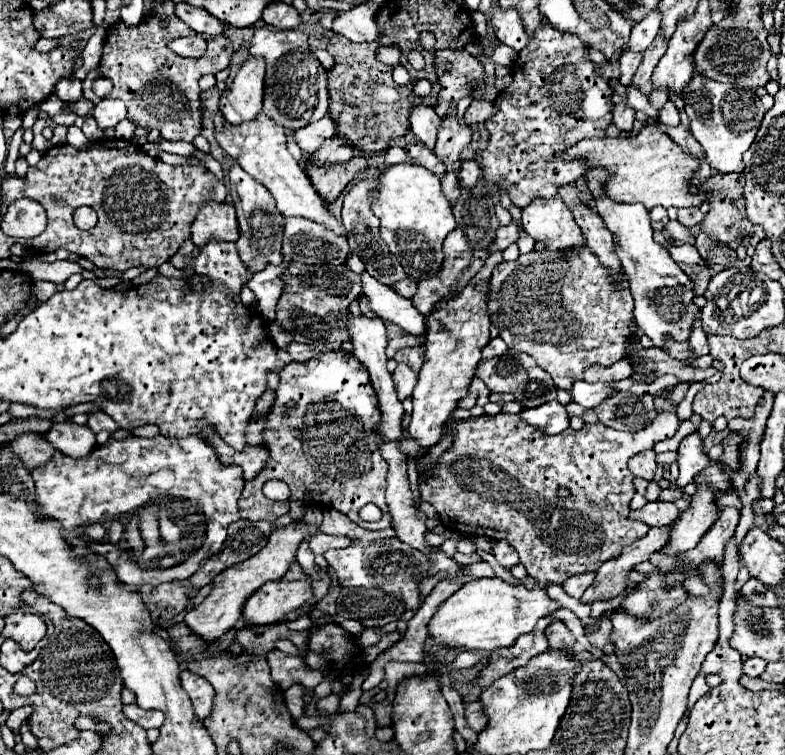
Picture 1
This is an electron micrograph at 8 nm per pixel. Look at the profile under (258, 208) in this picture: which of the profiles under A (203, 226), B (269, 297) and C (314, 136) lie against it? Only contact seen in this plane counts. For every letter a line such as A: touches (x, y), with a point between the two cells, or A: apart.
A: touches (237, 221)
B: touches (268, 265)
C: apart

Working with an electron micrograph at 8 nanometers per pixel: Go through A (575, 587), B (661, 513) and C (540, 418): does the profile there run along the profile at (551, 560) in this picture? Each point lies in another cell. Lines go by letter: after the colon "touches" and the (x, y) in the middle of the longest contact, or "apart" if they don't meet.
A: touches (577, 574)
B: touches (637, 519)
C: touches (539, 428)

